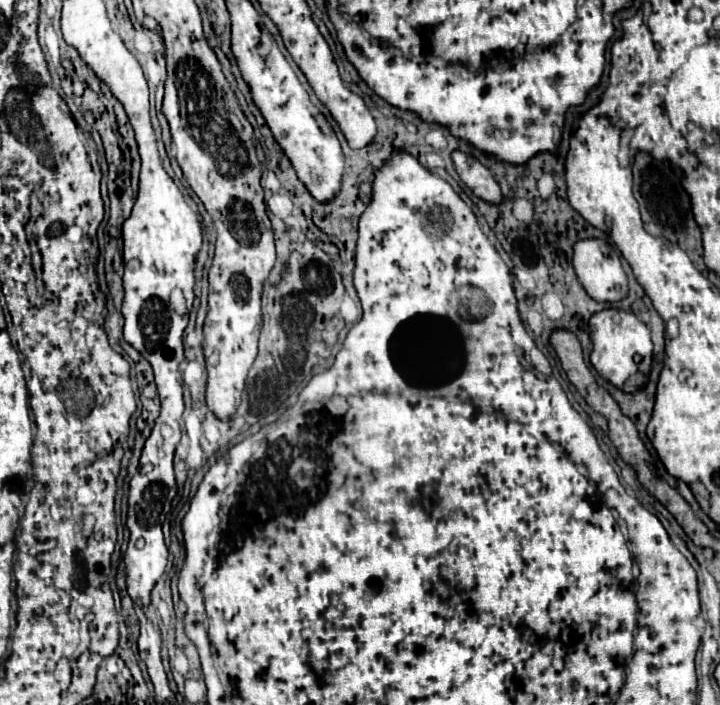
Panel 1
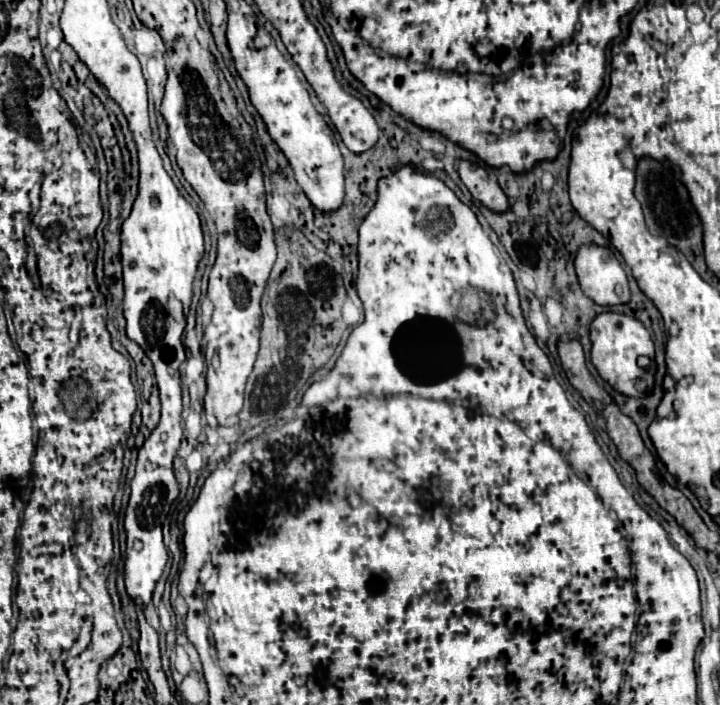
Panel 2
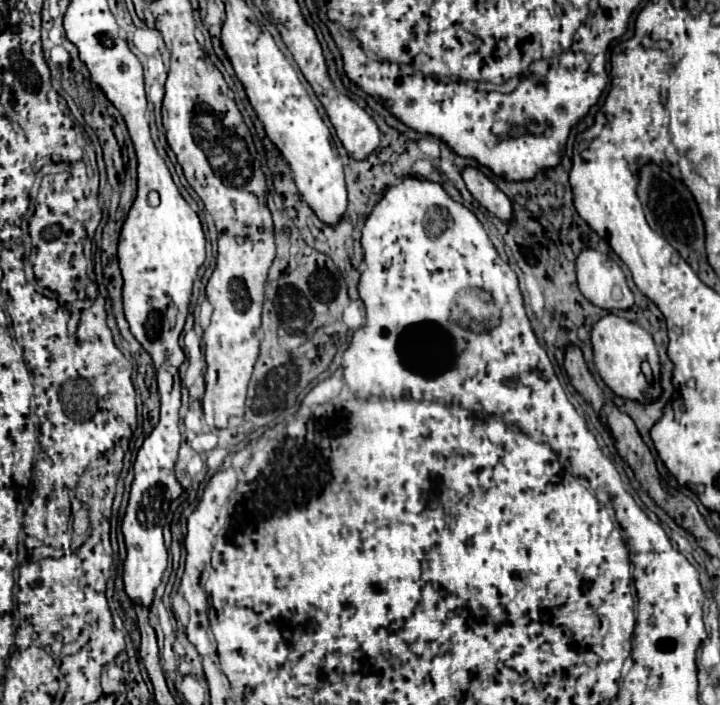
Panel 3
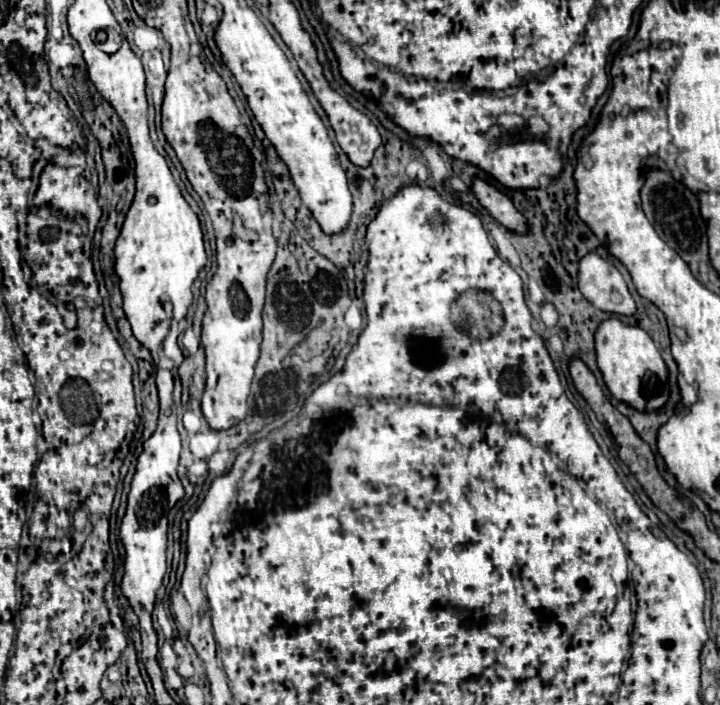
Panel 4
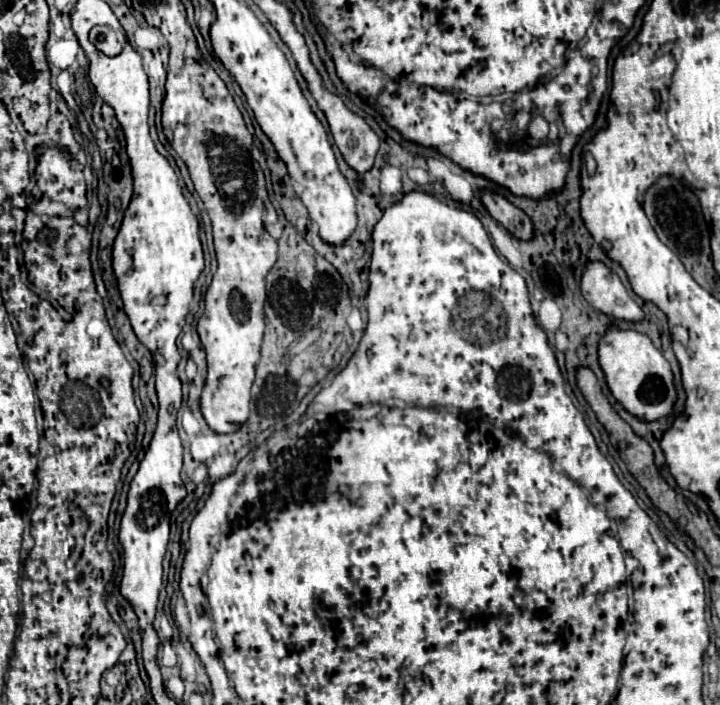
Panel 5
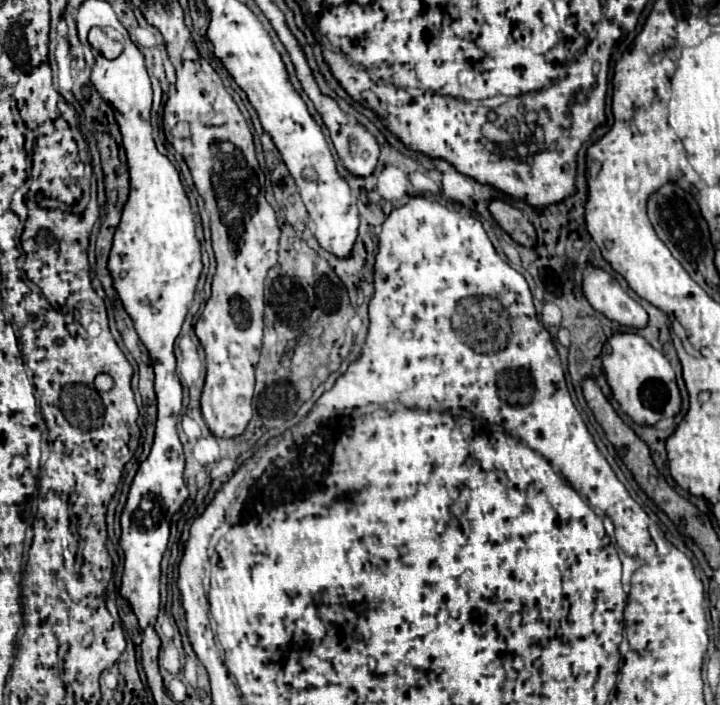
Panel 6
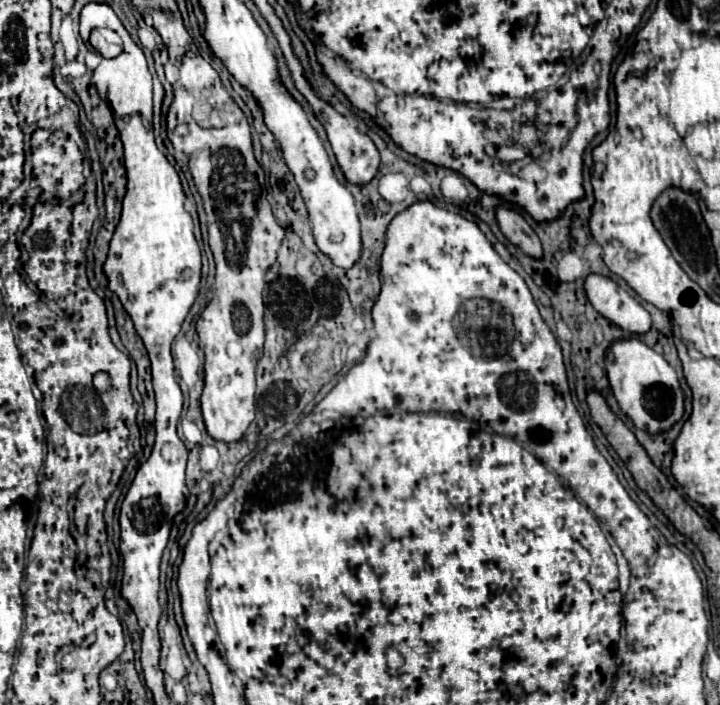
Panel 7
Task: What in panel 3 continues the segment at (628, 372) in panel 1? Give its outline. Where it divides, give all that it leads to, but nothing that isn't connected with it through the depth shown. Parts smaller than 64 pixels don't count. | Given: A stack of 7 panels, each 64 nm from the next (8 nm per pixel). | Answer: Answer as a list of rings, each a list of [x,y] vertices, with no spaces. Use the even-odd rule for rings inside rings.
[[[608,314],[602,320],[598,320],[592,328],[592,346],[594,346],[594,364],[606,382],[606,386],[616,394],[626,400],[650,404],[656,402],[662,396],[662,386],[660,386],[660,358],[656,352],[656,344],[652,336],[638,324],[628,322],[620,316]],[[642,362],[648,362],[652,366],[654,378],[646,380],[642,374]]]

